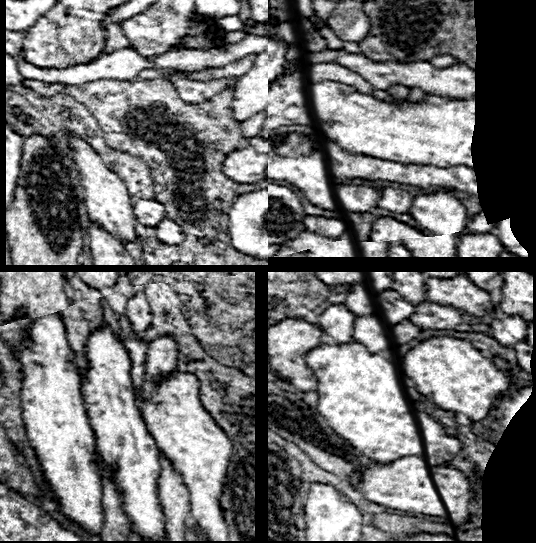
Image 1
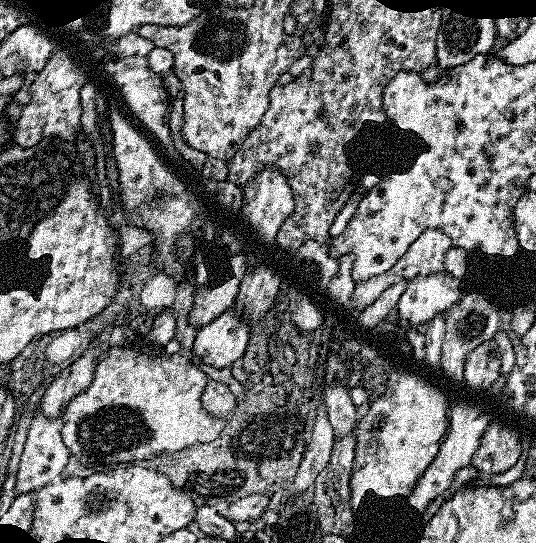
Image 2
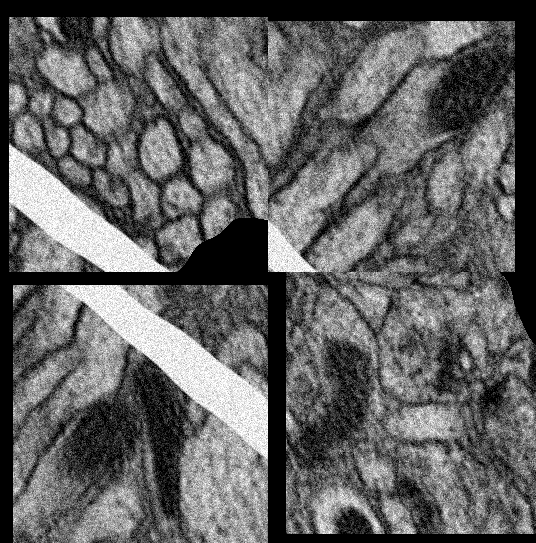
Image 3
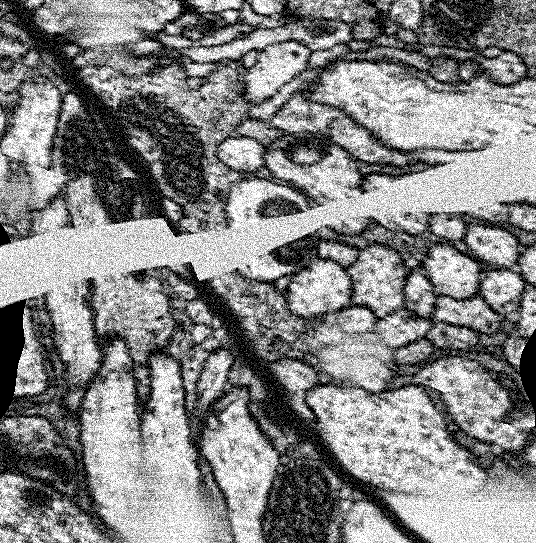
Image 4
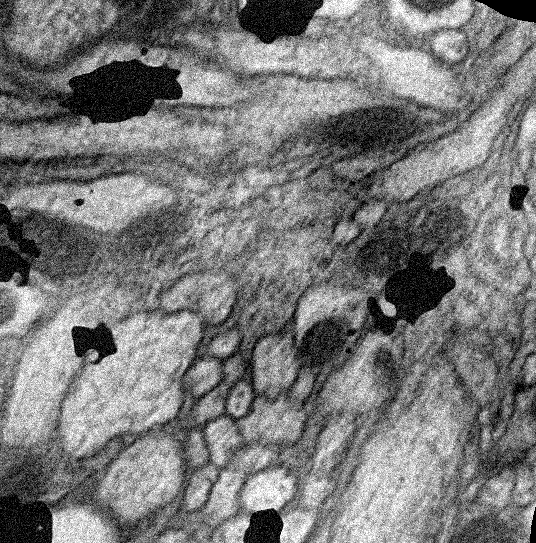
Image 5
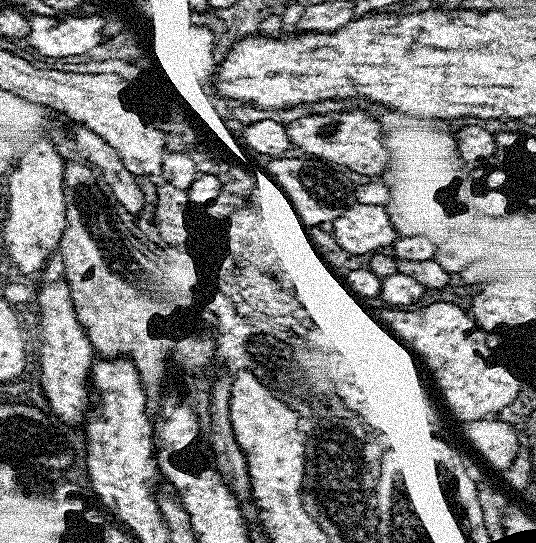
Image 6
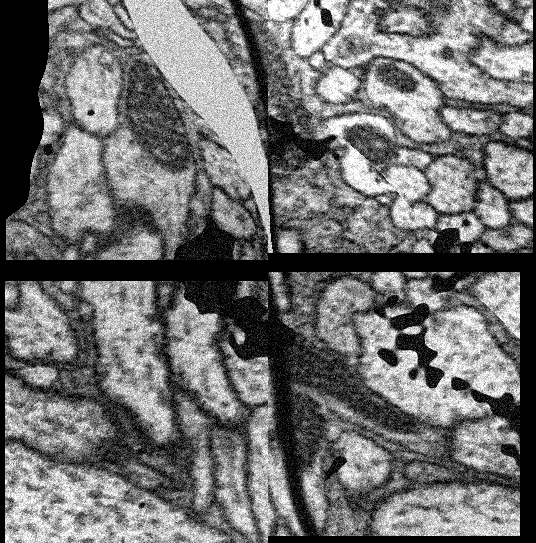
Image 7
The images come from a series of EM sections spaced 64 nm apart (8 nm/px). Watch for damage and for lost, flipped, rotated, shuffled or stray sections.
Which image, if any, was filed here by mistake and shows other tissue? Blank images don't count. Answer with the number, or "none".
2

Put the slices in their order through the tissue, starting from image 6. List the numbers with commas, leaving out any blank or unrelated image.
6, 5, 4, 1, 3, 7

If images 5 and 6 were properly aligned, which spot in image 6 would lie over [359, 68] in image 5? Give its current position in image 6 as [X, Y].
[42, 237]

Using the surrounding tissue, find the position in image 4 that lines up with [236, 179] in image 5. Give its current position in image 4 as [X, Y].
[205, 348]

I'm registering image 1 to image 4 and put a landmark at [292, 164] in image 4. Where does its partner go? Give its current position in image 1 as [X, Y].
[272, 160]

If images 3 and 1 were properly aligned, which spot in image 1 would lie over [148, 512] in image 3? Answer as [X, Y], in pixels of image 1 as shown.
[351, 485]

